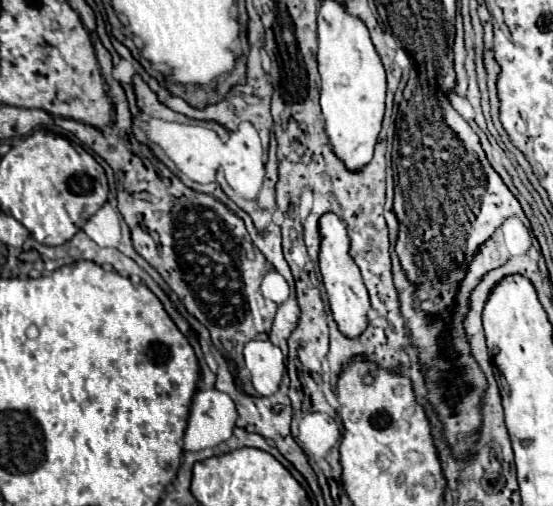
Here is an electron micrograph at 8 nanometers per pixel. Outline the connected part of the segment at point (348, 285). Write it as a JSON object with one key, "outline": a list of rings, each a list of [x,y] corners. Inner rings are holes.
{"outline":[[[327,211],[319,219],[319,235],[321,235],[321,249],[319,249],[319,269],[323,275],[323,285],[327,289],[333,317],[347,337],[359,337],[367,327],[367,311],[369,311],[369,295],[361,281],[359,267],[353,263],[353,257],[349,255],[349,235],[345,221],[335,215],[333,211]]]}

